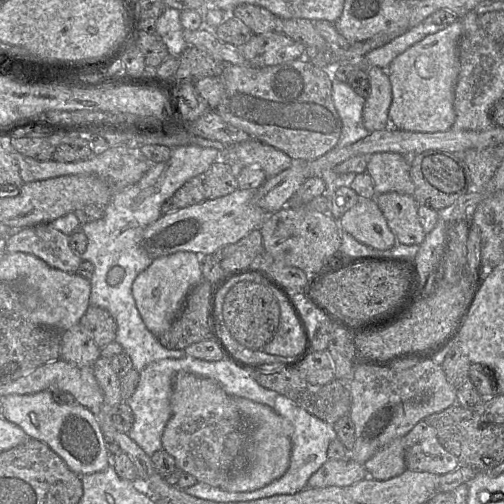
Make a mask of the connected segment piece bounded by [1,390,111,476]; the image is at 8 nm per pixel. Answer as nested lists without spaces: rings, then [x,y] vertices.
[[[51,390],[26,395],[9,394],[1,399],[4,419],[19,426],[30,438],[45,443],[78,476],[99,472],[111,465],[103,433],[90,409],[77,402],[60,404]]]

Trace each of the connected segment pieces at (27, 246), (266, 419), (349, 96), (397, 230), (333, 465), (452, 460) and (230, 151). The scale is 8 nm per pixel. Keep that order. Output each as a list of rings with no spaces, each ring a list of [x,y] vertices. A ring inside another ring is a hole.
[[[50,224],[26,227],[11,235],[5,243],[7,253],[35,255],[49,266],[67,273],[77,273],[82,259],[69,245],[69,236]]]
[[[233,397],[241,414],[250,421],[251,431],[248,445],[244,446],[233,462],[235,470],[220,486],[229,492],[249,492],[260,489],[281,477],[290,464],[293,434],[292,424],[265,404],[242,397]]]
[[[333,77],[332,97],[342,122],[342,133],[336,147],[346,147],[364,139],[369,131],[363,125],[365,99],[352,87]]]
[[[387,192],[376,196],[376,203],[399,243],[419,245],[423,242],[426,234],[418,217],[419,204],[413,195]]]
[[[349,456],[342,460],[328,458],[326,462],[311,475],[307,487],[349,486],[363,480],[366,476],[367,471],[364,464],[354,461]]]
[[[419,421],[403,437],[406,469],[444,475],[456,470],[459,460],[439,442],[434,428]]]
[[[251,139],[219,151],[221,158],[217,161],[231,165],[236,178],[245,166],[258,166],[268,177],[272,177],[292,164],[292,158],[286,153],[258,140]]]

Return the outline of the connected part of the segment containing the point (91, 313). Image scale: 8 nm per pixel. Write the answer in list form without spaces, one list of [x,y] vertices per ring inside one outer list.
[[[90,304],[80,320],[81,327],[89,332],[99,348],[103,348],[116,338],[117,324],[108,311]]]

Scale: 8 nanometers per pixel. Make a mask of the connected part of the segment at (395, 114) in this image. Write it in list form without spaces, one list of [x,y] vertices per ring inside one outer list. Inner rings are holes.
[[[458,19],[442,30],[427,35],[398,55],[387,68],[392,87],[390,126],[413,132],[445,132],[452,129],[456,114],[454,92],[460,71],[459,41],[462,23]]]

